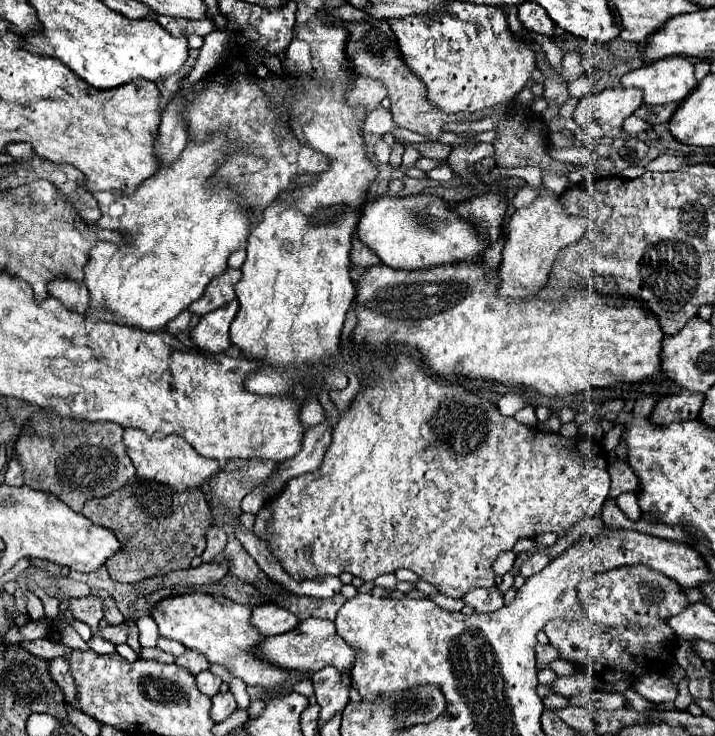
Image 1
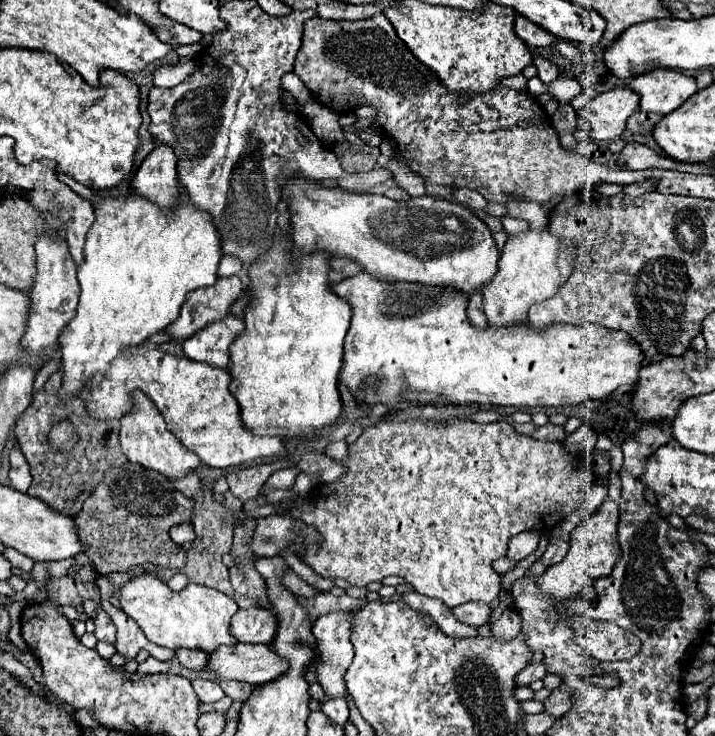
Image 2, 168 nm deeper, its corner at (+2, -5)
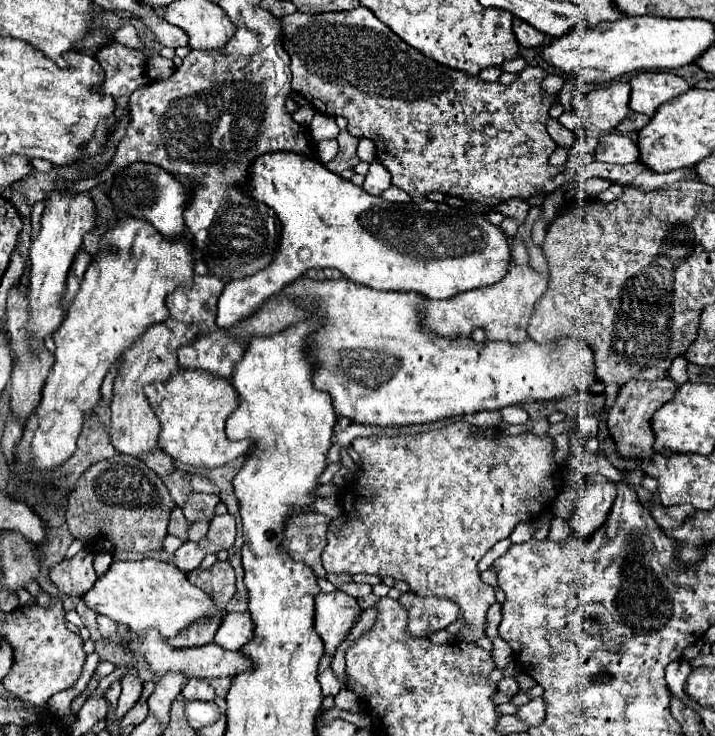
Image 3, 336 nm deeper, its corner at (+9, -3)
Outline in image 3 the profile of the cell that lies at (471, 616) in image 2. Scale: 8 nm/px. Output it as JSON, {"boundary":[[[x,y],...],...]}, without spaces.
{"boundary":[[[403,593],[399,599],[401,605],[409,613],[409,627],[411,635],[427,637],[431,631],[445,629],[447,625],[459,619],[459,607],[449,599],[439,597],[419,597],[415,593]]]}

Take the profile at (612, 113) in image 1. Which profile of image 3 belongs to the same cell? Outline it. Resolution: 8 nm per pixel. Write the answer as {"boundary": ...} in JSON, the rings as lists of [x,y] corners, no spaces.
{"boundary":[[[611,83],[575,99],[573,111],[589,133],[611,133],[629,113],[629,83]]]}

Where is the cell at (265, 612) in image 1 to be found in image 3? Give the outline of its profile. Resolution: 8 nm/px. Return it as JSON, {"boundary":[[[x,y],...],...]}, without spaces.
{"boundary":[[[247,611],[245,613],[227,613],[227,617],[223,617],[223,623],[215,633],[215,643],[225,649],[237,651],[247,643],[247,639],[253,637],[253,627],[255,625]]]}

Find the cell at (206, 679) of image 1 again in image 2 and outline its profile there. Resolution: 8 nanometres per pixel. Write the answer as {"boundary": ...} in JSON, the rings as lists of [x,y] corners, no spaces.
{"boundary":[[[196,679],[192,681],[192,687],[200,699],[200,703],[216,703],[218,699],[224,697],[224,691],[216,681],[206,681],[206,679]]]}

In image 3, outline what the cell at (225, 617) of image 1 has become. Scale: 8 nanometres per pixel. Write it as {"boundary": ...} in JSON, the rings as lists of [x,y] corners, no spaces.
{"boundary":[[[155,559],[113,563],[109,571],[99,577],[81,599],[95,613],[107,615],[117,623],[127,625],[133,633],[157,629],[163,639],[179,635],[183,629],[187,629],[187,625],[193,625],[195,621],[227,613],[225,609],[219,609],[203,589],[191,585],[183,571],[179,571],[175,565]]]}

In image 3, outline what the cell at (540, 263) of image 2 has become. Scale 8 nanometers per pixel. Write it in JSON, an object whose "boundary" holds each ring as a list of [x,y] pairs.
{"boundary":[[[511,261],[507,275],[491,285],[473,291],[465,291],[445,301],[425,299],[423,321],[429,329],[445,337],[469,337],[471,329],[483,329],[491,341],[509,341],[519,343],[527,339],[527,321],[533,313],[533,305],[547,291],[549,277],[543,277],[531,265],[517,265]]]}

